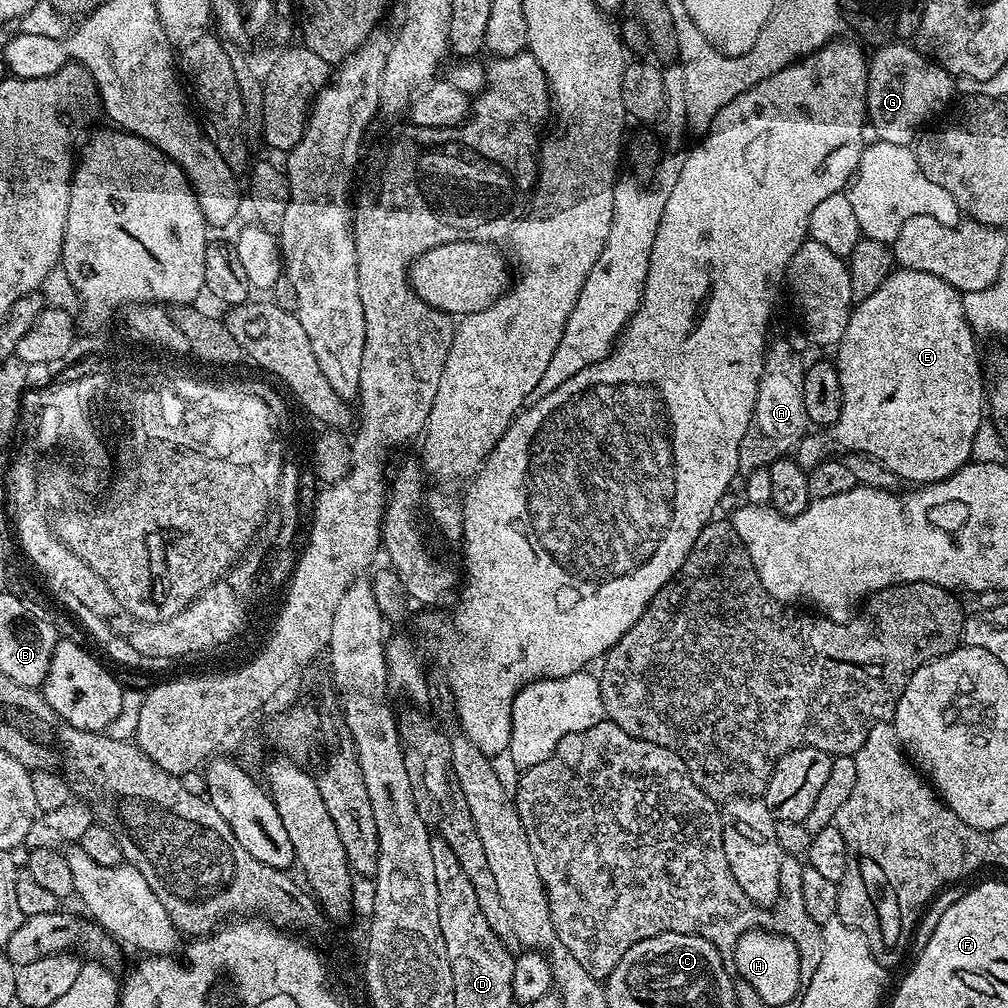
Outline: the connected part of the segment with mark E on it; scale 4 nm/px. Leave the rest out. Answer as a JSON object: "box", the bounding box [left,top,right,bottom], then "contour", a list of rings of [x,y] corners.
{"box":[834,268,986,486],"contour":[[[900,268],[894,270],[870,294],[870,298],[859,301],[853,307],[850,314],[850,322],[846,326],[846,334],[842,334],[839,344],[835,345],[834,363],[838,370],[838,378],[842,382],[842,414],[838,422],[834,425],[836,440],[844,447],[845,453],[861,452],[863,456],[868,456],[871,460],[876,460],[883,468],[890,470],[895,476],[899,476],[901,481],[912,486],[923,486],[933,484],[939,480],[944,480],[948,476],[953,476],[963,464],[972,460],[972,447],[974,446],[974,433],[978,431],[978,426],[986,420],[986,376],[980,373],[980,352],[976,349],[978,337],[972,331],[970,322],[964,313],[964,301],[961,293],[957,292],[954,286],[950,286],[942,278],[934,274],[922,274],[918,270]]]}

